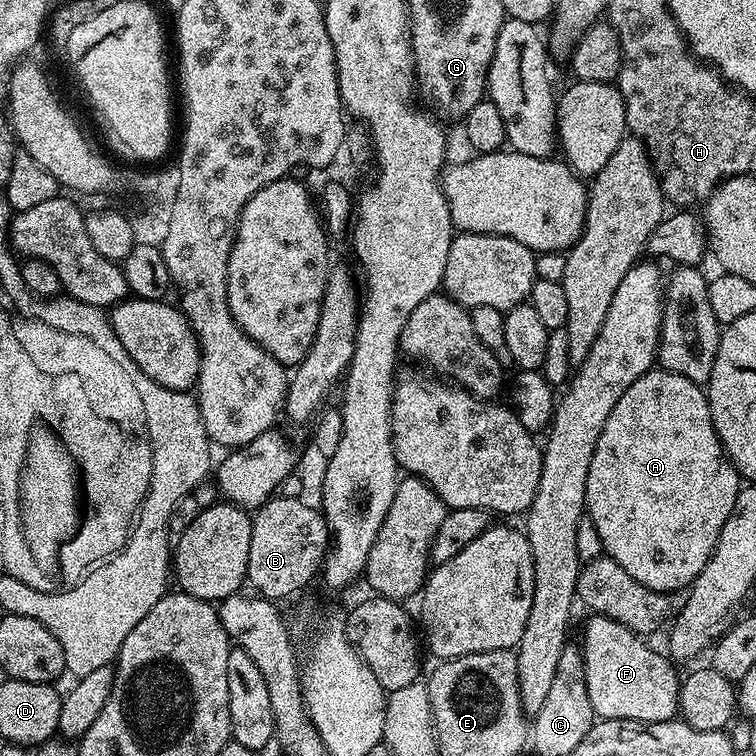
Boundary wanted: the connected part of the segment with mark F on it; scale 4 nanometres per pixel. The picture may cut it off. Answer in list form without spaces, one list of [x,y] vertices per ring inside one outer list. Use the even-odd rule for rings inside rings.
[[[595,614],[587,617],[584,624],[584,669],[586,670],[586,690],[590,694],[593,713],[602,720],[637,720],[638,722],[662,722],[673,719],[680,710],[680,681],[676,676],[677,665],[663,651],[648,648],[647,639],[631,632],[626,626],[605,616]]]

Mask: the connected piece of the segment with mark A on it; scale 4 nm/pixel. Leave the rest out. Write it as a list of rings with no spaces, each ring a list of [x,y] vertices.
[[[653,370],[638,378],[618,398],[618,406],[610,410],[610,418],[602,426],[602,438],[594,446],[594,458],[590,458],[584,506],[611,560],[642,586],[673,594],[679,588],[687,589],[702,574],[702,566],[706,566],[718,534],[722,534],[722,526],[734,510],[741,487],[742,477],[724,455],[714,430],[707,391],[690,378],[682,378],[682,374]]]

